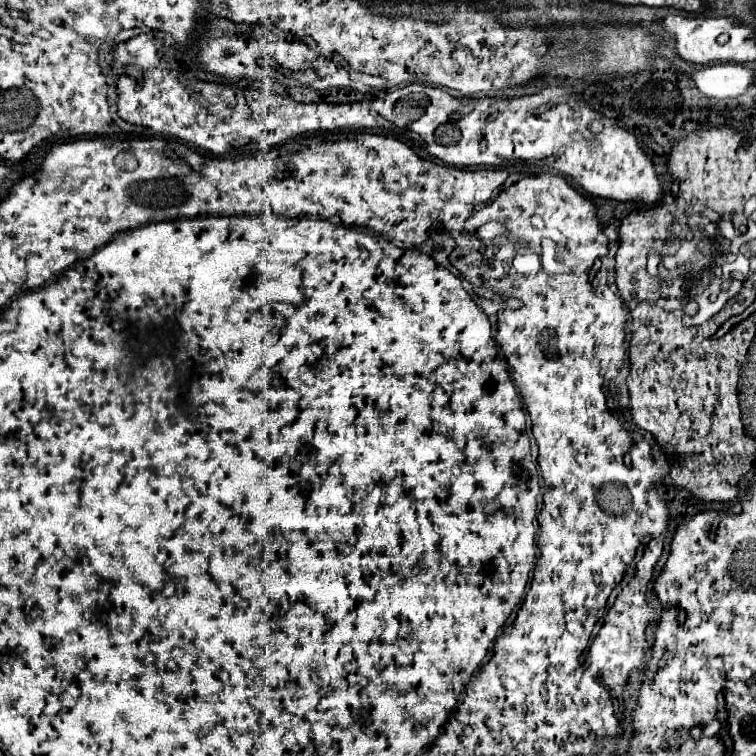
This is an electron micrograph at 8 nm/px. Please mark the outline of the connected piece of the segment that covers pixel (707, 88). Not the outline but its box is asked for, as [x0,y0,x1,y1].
[693,64,753,98]

